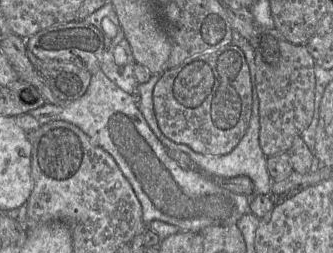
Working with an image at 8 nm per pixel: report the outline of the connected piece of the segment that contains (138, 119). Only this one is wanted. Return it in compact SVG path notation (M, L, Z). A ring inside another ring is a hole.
M237 32L233 33L232 44L238 46L245 54L252 83L252 116L249 127L238 145L225 155L204 155L192 150L189 146L175 143L161 131L154 111L153 90L161 75L152 75L147 83L139 84L136 93L129 94L112 82L100 69L92 74L90 85L86 93L73 102L65 102L63 106L45 103L43 106L28 112L41 126L53 121L65 121L81 129L94 143L109 153L116 161L123 175L131 184L139 202L142 206L143 222L146 226L154 220L164 221L177 226L181 231L199 233L209 226L230 226L237 225L239 219L251 212L250 199L246 195L233 193L220 185L211 177L232 178L237 176L249 177L254 185L254 194L270 195L272 178L267 169L267 157L264 155L259 141L259 97L256 82L255 53L250 43ZM132 95L139 95L139 106L135 103ZM168 149L175 149L186 153L198 165L199 171L183 169L175 160L168 155Z

